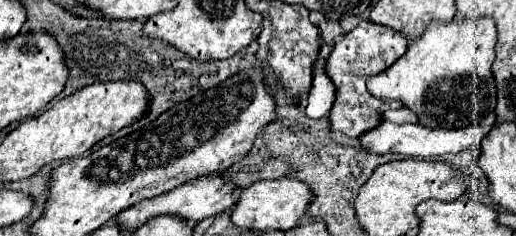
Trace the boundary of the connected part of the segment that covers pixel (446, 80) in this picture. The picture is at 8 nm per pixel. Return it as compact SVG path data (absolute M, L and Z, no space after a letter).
M464 17L464 19L452 19L448 23L442 23L442 21L434 21L426 27L426 31L422 33L422 39L412 39L410 41L410 47L408 51L392 65L388 67L386 71L382 71L380 75L374 75L368 79L368 91L374 95L374 97L380 97L380 99L398 99L402 101L408 109L412 109L418 117L420 117L420 123L426 125L426 127L440 127L440 129L460 129L460 127L468 127L472 123L480 123L488 113L494 111L496 107L496 83L494 83L494 75L492 75L492 63L496 59L496 39L498 39L498 31L496 31L496 23L492 17Z

